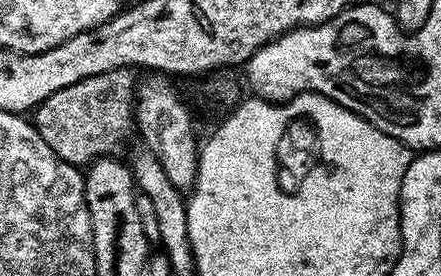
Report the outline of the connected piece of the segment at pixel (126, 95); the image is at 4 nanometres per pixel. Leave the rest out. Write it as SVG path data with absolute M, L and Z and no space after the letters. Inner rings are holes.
M128 67L96 73L76 85L68 85L38 104L32 111L34 128L48 141L52 153L75 165L89 165L96 159L119 154L122 142L136 127L135 72Z

